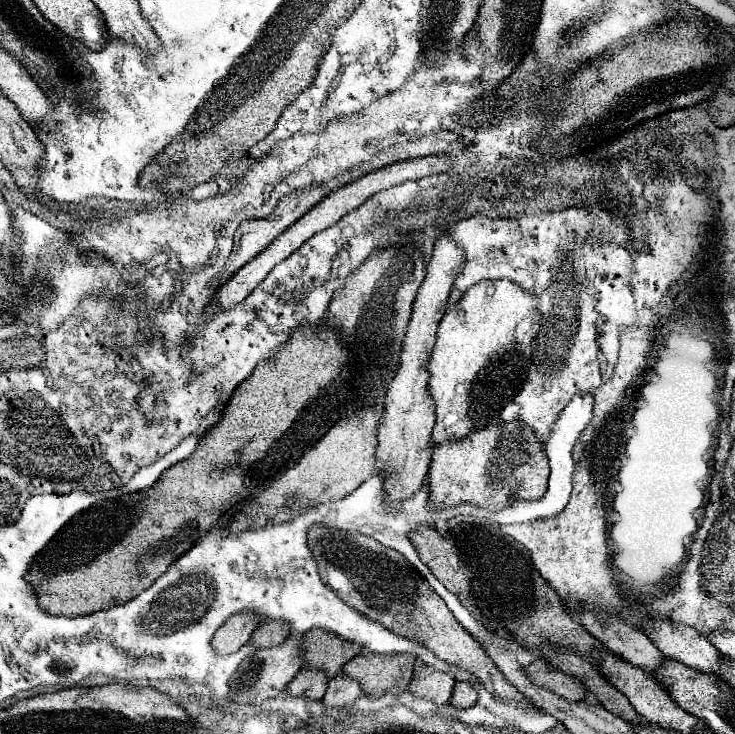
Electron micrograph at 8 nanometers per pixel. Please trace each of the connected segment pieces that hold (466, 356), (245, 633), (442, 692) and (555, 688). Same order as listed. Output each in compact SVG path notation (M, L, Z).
M507 279L477 283L443 315L437 343L427 363L427 389L437 417L431 433L433 447L465 439L491 421L497 423L499 411L523 385L537 331L539 311L535 297Z
M237 613L219 631L215 633L211 645L219 655L229 655L239 651L249 639L255 627L259 625L259 619L253 613Z
M417 663L413 669L413 679L409 681L409 691L415 697L423 697L435 705L443 705L451 699L453 685L455 679L451 679L451 675Z
M531 663L531 665L523 667L523 671L535 685L549 689L551 693L555 693L567 701L581 701L587 695L587 691L583 689L583 685L579 681L575 681L573 677L553 669L551 665Z

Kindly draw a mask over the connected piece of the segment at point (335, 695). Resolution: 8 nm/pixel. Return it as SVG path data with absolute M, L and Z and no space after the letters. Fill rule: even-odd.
M339 675L339 677L329 681L327 693L321 701L327 709L337 709L337 707L353 705L359 695L361 695L359 685L353 683L353 679L343 679L343 675Z

